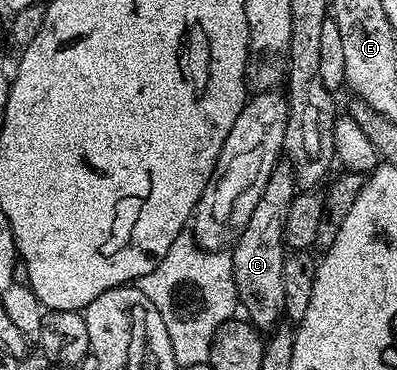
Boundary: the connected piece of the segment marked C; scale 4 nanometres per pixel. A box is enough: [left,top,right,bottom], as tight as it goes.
[230,161,298,329]

